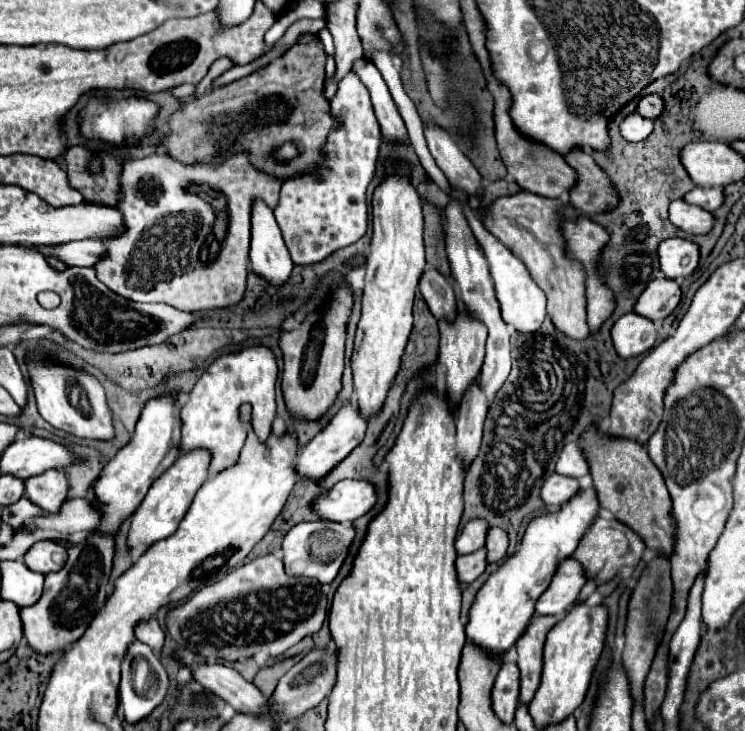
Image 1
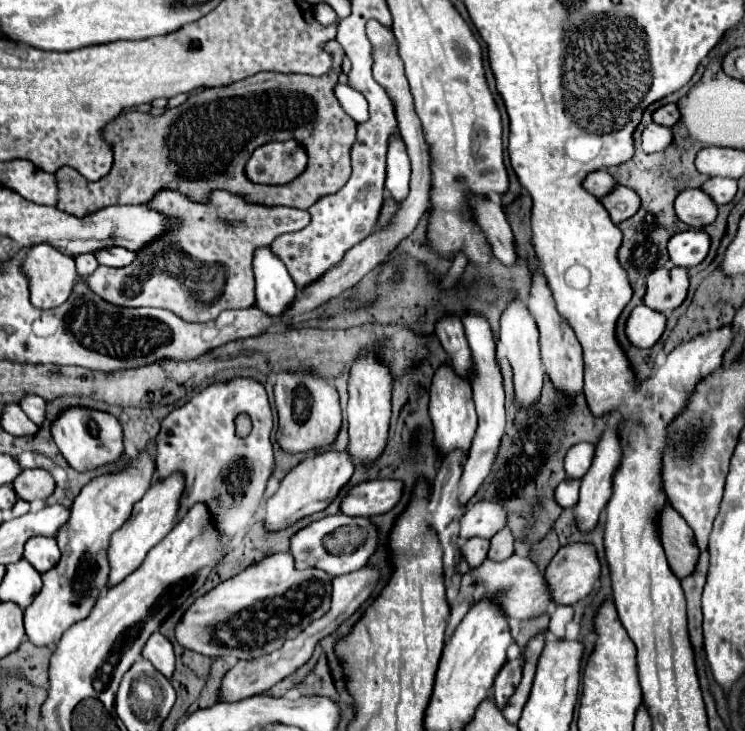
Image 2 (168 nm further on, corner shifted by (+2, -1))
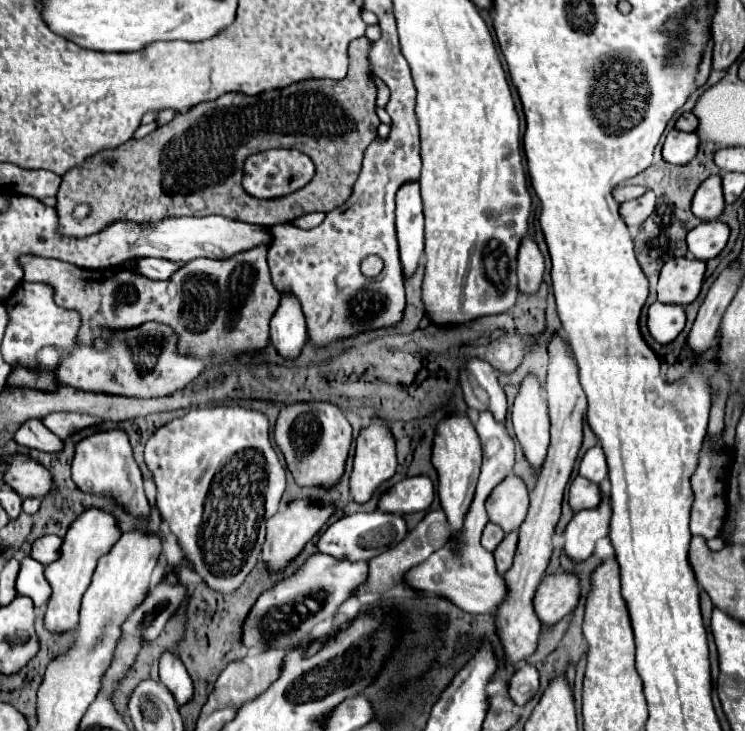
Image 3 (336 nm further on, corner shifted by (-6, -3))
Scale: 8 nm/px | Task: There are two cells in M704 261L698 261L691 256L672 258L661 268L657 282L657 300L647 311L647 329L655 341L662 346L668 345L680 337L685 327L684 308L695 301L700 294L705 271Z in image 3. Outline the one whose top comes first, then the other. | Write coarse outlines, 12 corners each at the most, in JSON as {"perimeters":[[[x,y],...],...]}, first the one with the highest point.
{"perimeters":[[[691,256],[667,261],[656,301],[683,308],[695,301],[705,263]],[[655,301],[647,329],[665,346],[680,337],[683,306]]]}

